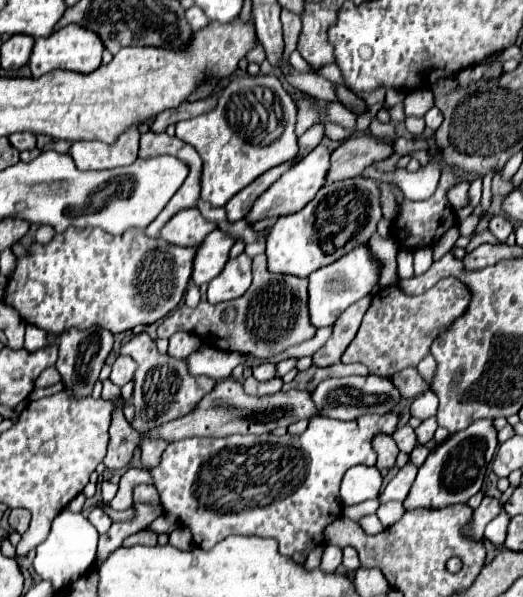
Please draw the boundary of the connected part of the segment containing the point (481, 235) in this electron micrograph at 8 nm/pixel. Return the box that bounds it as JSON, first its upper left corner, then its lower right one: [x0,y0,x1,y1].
[466,216,498,252]

